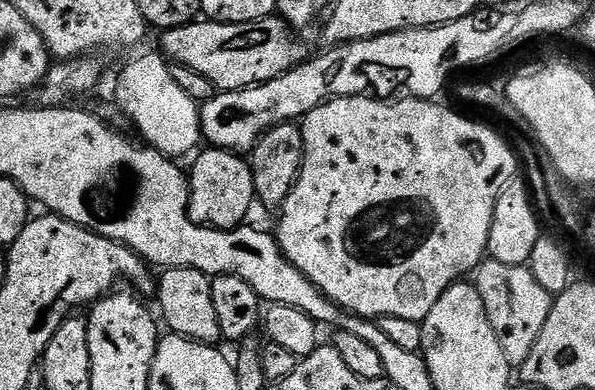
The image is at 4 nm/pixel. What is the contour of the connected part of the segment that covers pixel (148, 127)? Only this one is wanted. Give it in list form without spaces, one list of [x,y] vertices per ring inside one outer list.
[[[147,53],[127,64],[119,75],[115,95],[122,111],[156,151],[177,159],[179,155],[185,155],[191,150],[194,152],[198,148],[197,143],[202,138],[200,106],[177,85],[171,67],[162,54]]]

